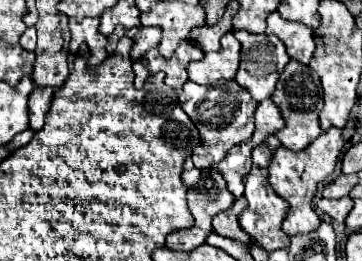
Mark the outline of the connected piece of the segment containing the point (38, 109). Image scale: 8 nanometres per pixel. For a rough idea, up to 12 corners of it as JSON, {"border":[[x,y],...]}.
{"border":[[34,89],[28,99],[30,129],[40,131],[54,89]]}

